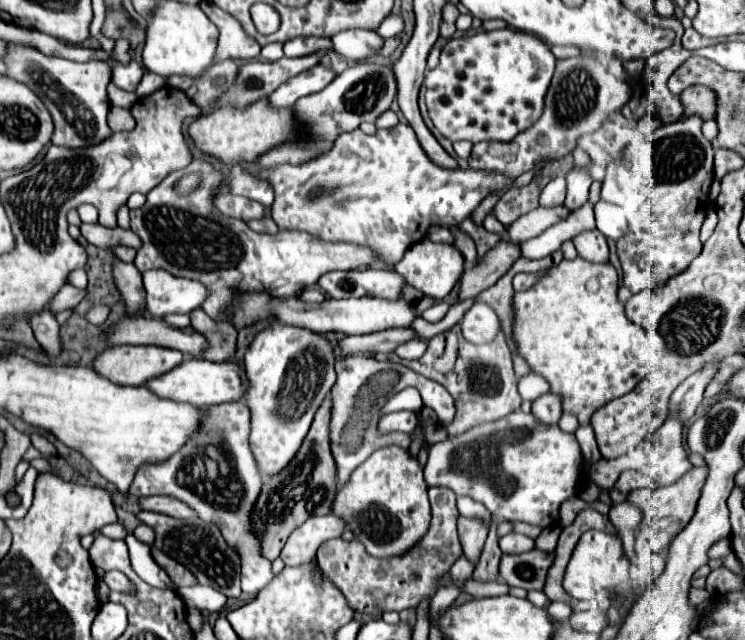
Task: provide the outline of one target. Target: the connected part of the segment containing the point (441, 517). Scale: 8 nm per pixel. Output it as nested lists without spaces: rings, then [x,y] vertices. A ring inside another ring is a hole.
[[[446,487],[428,489],[432,505],[432,521],[422,539],[406,553],[396,557],[374,557],[366,553],[360,541],[344,541],[342,537],[330,539],[318,549],[318,565],[334,581],[334,585],[346,595],[350,607],[358,613],[380,617],[384,611],[414,609],[424,597],[432,597],[436,591],[436,579],[448,571],[462,555],[462,545],[456,531],[456,495]]]

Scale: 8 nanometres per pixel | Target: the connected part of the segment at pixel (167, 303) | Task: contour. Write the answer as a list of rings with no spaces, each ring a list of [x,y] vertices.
[[[162,269],[144,273],[144,289],[148,311],[160,319],[172,313],[192,313],[208,297],[208,289],[202,283],[172,277]]]

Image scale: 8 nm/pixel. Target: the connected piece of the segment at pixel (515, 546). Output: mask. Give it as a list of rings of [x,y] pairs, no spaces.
[[[508,533],[500,539],[502,553],[524,553],[534,547],[534,539],[522,533]]]

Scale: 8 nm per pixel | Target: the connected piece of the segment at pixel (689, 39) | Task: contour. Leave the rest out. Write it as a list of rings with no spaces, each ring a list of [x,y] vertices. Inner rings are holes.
[[[692,27],[686,29],[686,31],[684,31],[684,37],[682,37],[682,45],[684,45],[686,49],[690,49],[690,51],[700,49],[700,47],[706,47],[706,45],[716,45],[718,41],[720,41],[720,39],[706,39],[706,37],[702,37],[702,35],[696,33]]]

